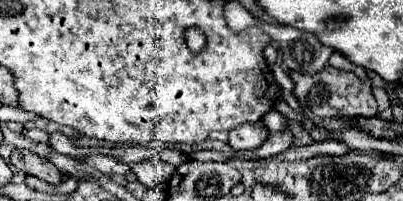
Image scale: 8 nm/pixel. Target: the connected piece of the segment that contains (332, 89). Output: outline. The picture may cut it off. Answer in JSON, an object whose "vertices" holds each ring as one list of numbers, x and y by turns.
{"vertices":[[327,64,317,74,301,74,301,72,291,70,289,76,295,82,293,94,297,96,297,100,319,118,353,118,353,116,373,118,377,116,377,102,371,94,371,84,367,78,359,80,353,72,337,70,331,64]]}

